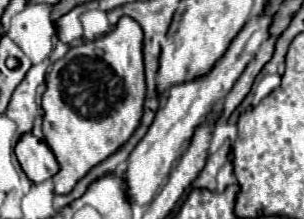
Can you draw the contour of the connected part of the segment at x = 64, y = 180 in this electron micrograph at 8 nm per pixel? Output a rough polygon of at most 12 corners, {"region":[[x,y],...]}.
{"region":[[131,17],[53,63],[43,135],[69,193],[137,129]]}

